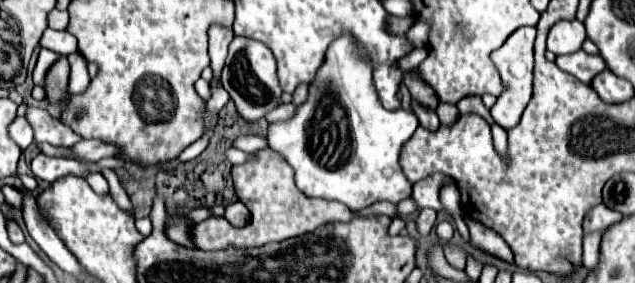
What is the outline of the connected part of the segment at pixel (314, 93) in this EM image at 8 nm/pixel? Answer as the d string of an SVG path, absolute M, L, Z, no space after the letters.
M344 31L334 43L330 43L322 69L318 69L314 83L310 83L308 87L308 99L296 107L294 115L288 121L270 123L266 141L290 163L296 173L296 185L302 193L310 197L340 201L350 207L350 211L360 211L376 201L400 203L402 199L412 195L412 183L406 179L400 167L400 149L414 135L416 127L416 115L404 109L388 111L382 107L382 103L378 103L370 61L362 57L360 43L356 43L356 39Z

